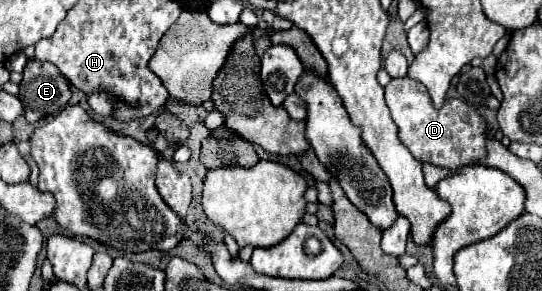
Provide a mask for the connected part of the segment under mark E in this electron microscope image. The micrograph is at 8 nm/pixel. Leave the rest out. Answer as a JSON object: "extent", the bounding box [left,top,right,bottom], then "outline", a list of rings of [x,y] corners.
{"extent":[19,59,71,123],"outline":[[[31,59],[23,71],[23,81],[21,81],[21,91],[19,91],[19,99],[23,101],[25,107],[25,117],[27,121],[35,123],[41,117],[47,115],[55,115],[59,111],[63,111],[71,99],[71,89],[67,85],[67,77],[53,65],[53,63],[45,63],[45,61],[37,61]]]}

